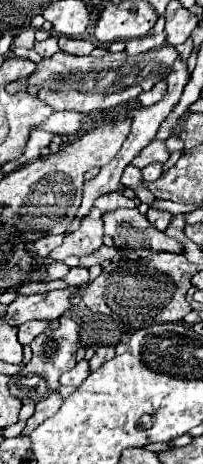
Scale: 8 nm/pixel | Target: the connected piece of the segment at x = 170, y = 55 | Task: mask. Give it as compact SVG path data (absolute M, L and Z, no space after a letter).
M164 44L160 50L150 50L136 56L128 56L126 52L120 54L106 52L102 58L94 56L78 58L58 52L36 66L34 76L22 82L22 90L26 90L28 86L40 86L38 98L44 100L54 110L72 110L72 112L108 110L138 98L140 92L150 90L160 80L166 80L176 58L178 52L170 44Z

